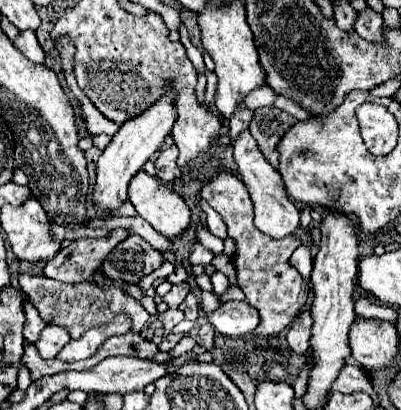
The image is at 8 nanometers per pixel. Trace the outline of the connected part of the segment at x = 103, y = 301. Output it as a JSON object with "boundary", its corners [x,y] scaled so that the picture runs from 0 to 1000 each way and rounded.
{"boundary":[[[47,671],[47,700],[72,724],[72,739],[97,759],[112,788],[167,798],[182,827],[197,827],[207,807],[252,798],[297,768],[327,773],[327,802],[337,812],[352,812],[372,778],[372,763],[357,754],[357,744],[292,695],[237,700],[237,690],[147,690],[137,680],[117,680],[112,671]]]}

